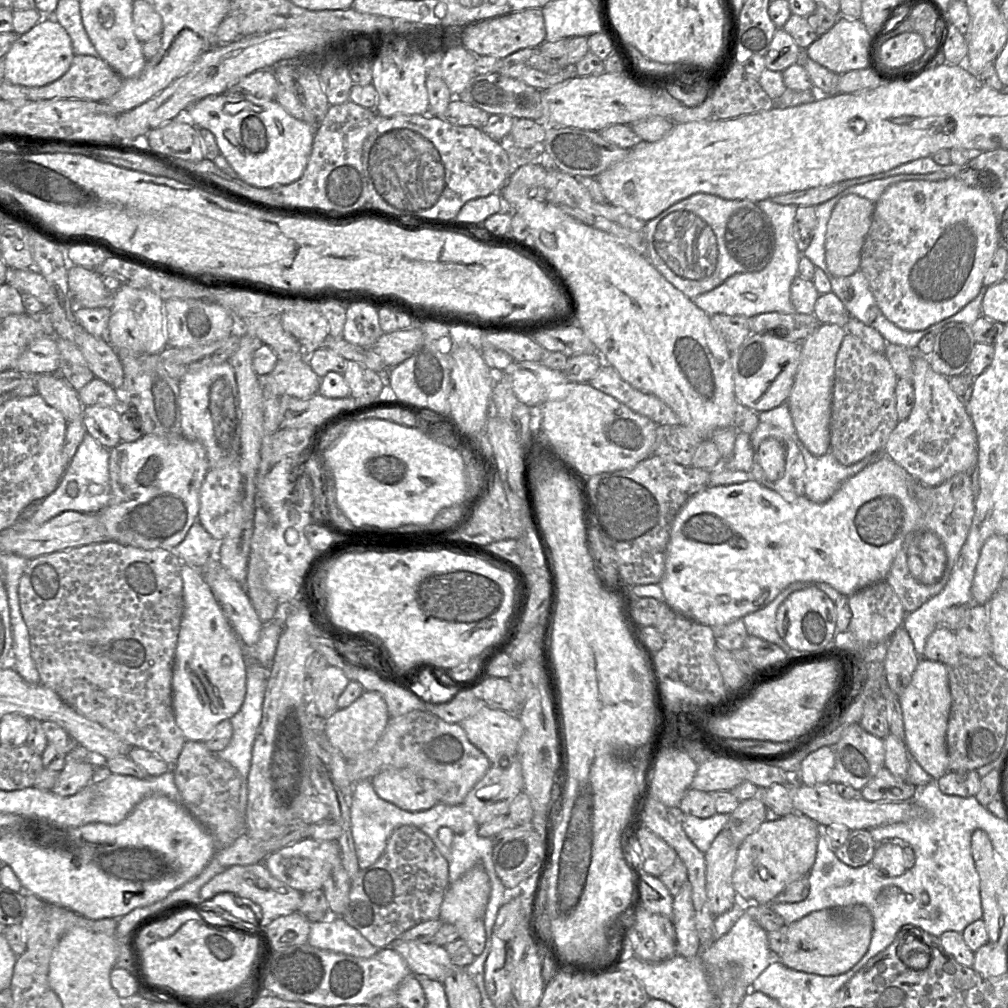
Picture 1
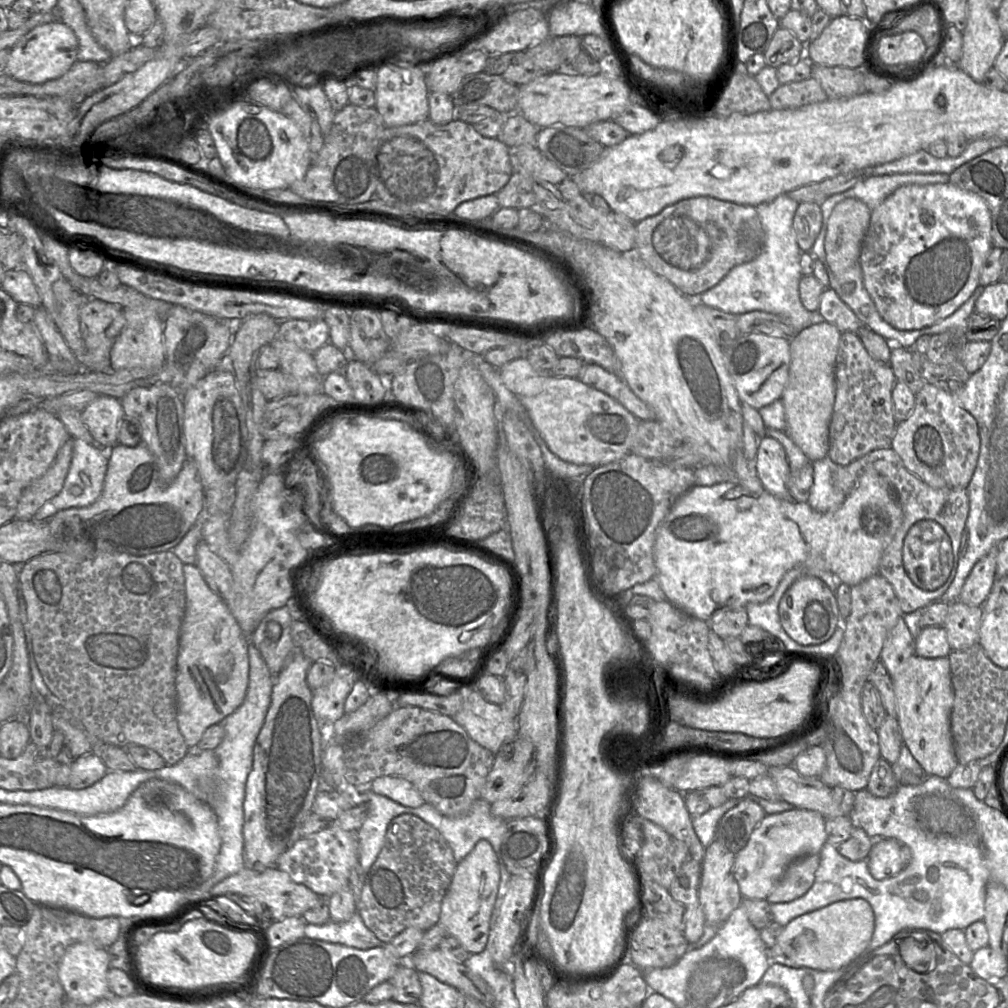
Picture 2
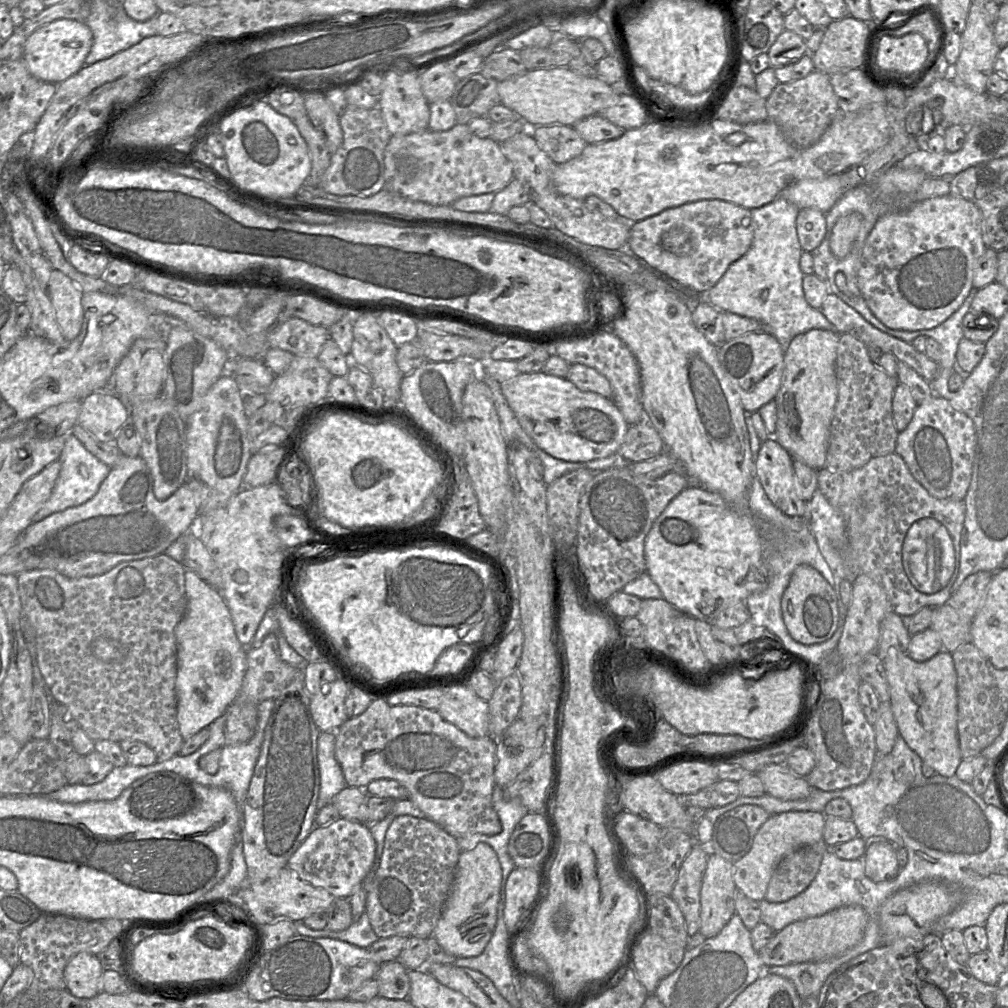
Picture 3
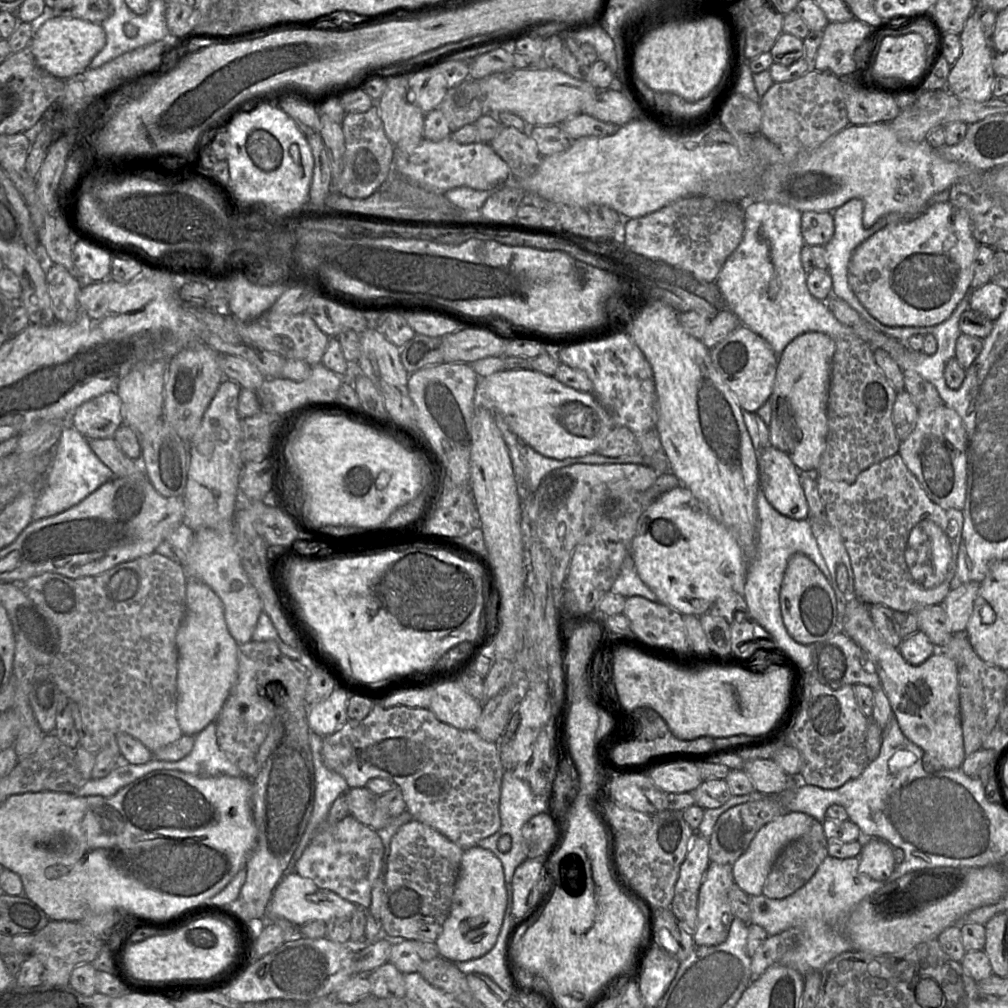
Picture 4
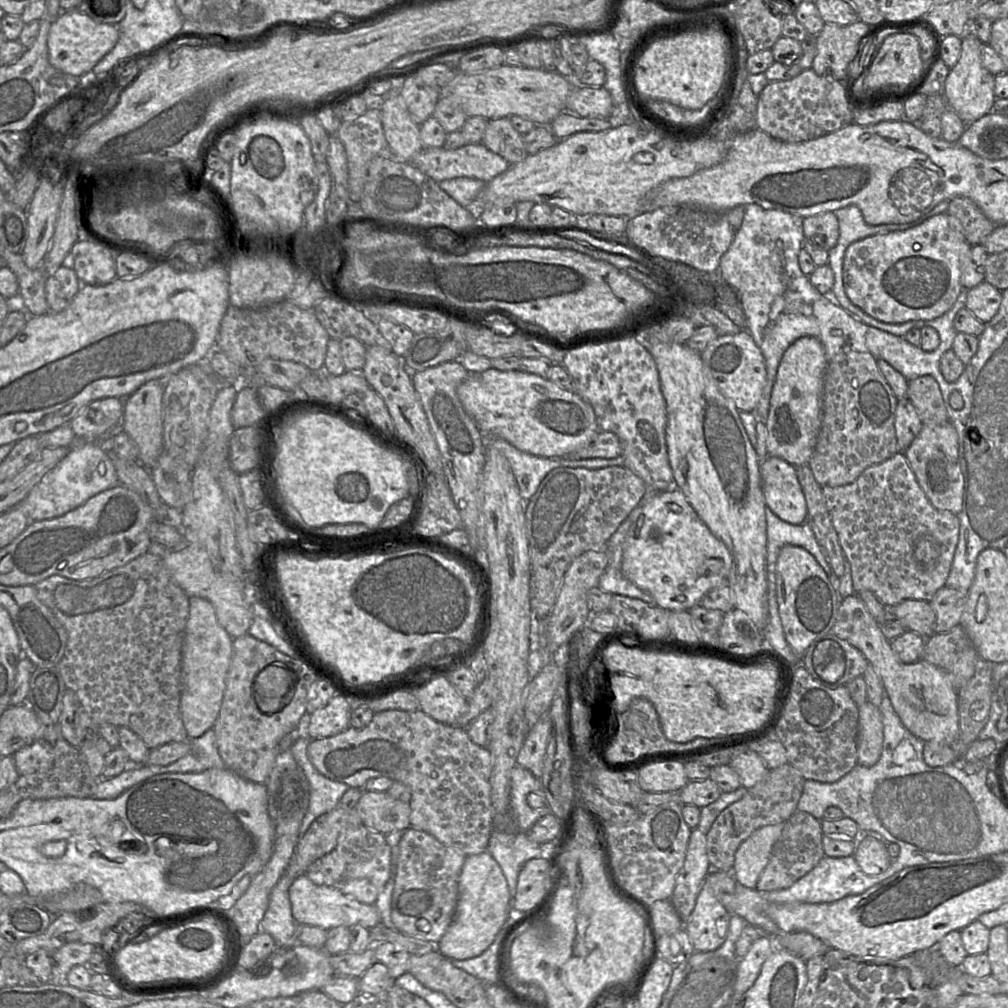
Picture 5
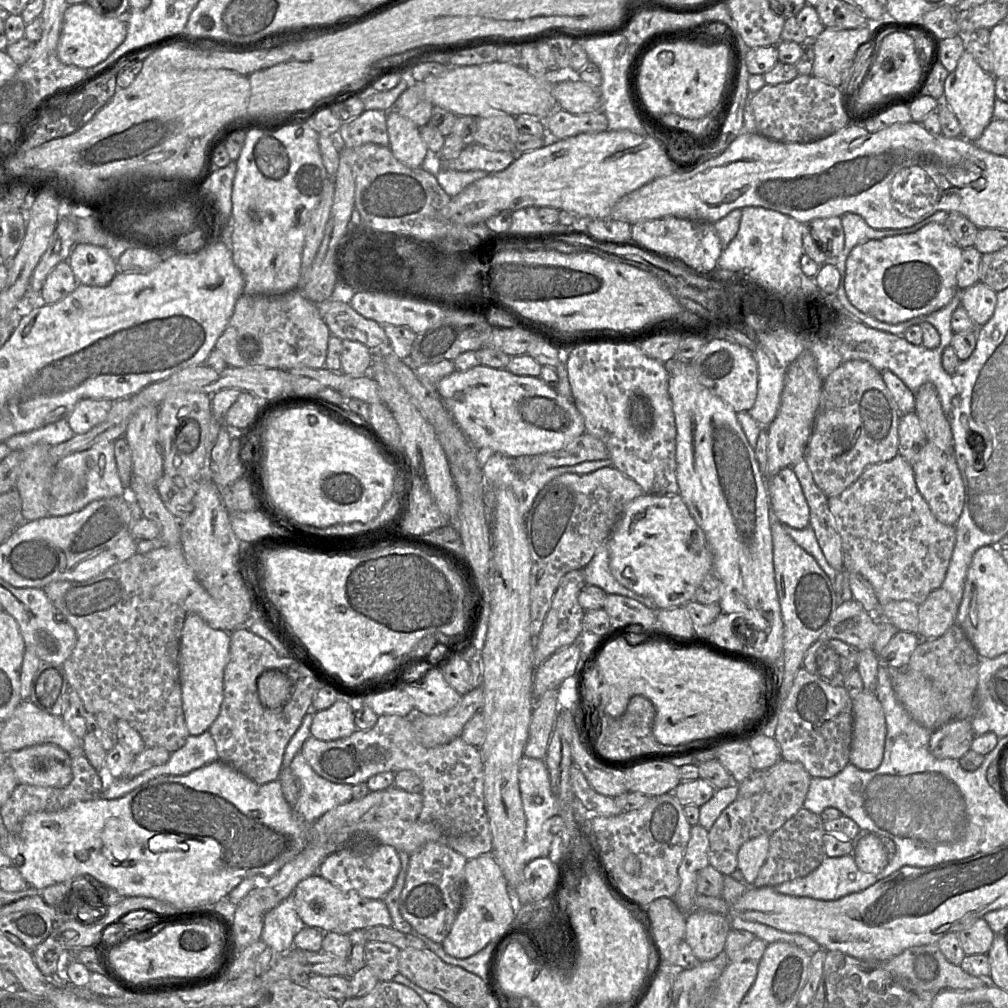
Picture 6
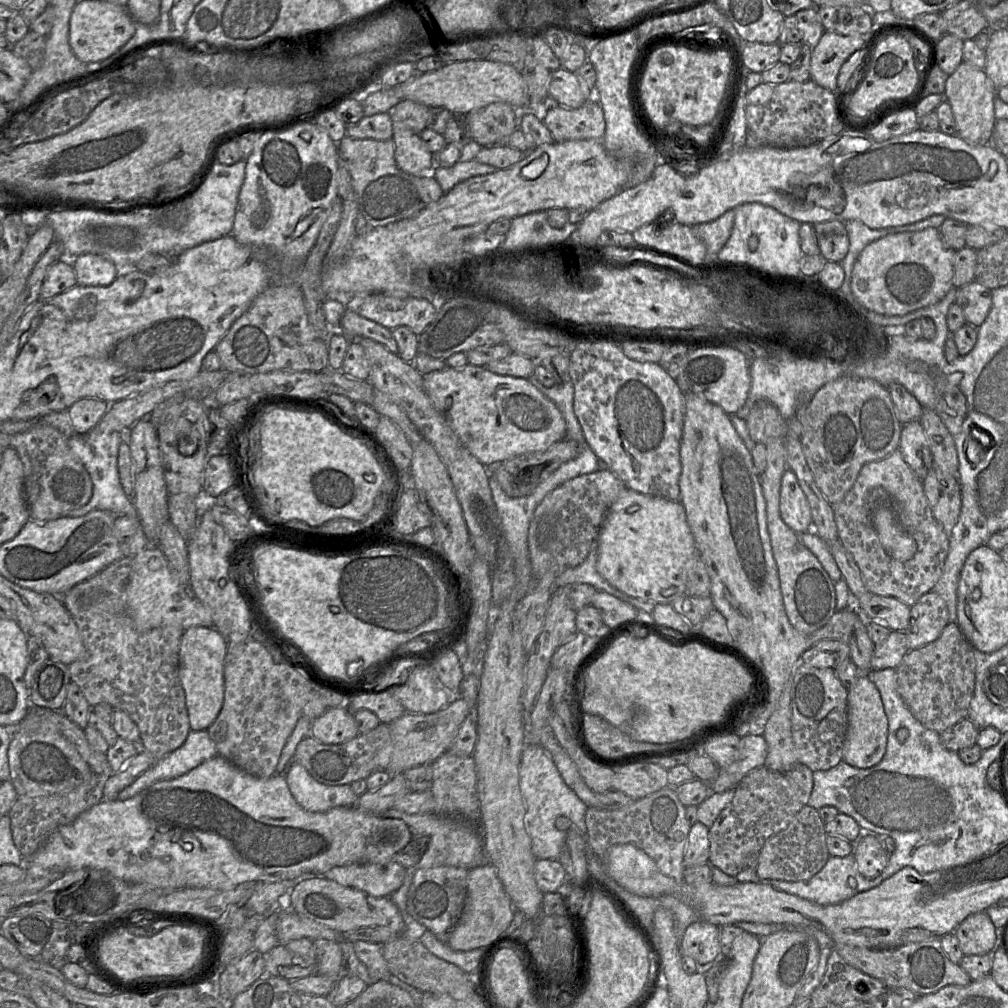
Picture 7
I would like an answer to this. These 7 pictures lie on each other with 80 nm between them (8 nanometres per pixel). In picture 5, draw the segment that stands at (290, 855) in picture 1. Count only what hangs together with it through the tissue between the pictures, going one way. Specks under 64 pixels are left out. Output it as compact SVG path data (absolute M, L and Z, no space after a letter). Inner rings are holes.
M363 823L347 828L334 850L313 862L306 875L318 885L337 888L344 895L365 904L374 904L390 877L391 848L383 833Z

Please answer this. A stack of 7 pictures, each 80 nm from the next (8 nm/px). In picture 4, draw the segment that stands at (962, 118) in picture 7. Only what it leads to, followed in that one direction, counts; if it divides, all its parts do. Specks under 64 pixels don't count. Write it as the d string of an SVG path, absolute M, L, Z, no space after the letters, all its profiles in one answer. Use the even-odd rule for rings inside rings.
M971 13L959 34L961 54L951 66L946 89L960 100L983 102L993 97L992 88L995 73L992 68L993 48L990 39L985 35L980 21Z

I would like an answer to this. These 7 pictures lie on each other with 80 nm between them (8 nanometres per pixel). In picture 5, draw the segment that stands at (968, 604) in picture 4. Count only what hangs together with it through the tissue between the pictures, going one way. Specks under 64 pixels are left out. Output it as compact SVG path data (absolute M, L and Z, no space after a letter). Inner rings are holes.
M940 588L929 602L933 609L935 621L935 634L948 632L955 626L960 625L960 619L967 602L968 592Z

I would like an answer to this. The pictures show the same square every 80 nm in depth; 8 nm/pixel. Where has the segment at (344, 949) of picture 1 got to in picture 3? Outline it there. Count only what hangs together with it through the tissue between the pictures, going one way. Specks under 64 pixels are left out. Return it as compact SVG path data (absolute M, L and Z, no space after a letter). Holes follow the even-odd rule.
M364 912L359 919L354 920L349 928L342 931L331 931L329 929L313 930L305 926L304 923L298 923L297 934L315 938L327 937L337 939L365 949L368 949L379 939L370 924L366 912Z

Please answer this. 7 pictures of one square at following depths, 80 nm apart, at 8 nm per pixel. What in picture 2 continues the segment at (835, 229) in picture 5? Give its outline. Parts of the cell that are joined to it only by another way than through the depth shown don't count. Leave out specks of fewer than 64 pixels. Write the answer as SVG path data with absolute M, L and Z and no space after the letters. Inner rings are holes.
M799 203L793 220L796 240L801 252L809 252L822 227L822 212L818 203Z

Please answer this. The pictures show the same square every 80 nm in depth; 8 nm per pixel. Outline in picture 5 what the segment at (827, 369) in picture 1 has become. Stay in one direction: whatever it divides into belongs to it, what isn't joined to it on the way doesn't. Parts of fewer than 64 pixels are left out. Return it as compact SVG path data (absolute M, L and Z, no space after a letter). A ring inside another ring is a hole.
M812 336L797 339L785 351L771 393L768 417L764 421L769 456L781 458L795 467L809 465L821 429L828 363L822 343Z

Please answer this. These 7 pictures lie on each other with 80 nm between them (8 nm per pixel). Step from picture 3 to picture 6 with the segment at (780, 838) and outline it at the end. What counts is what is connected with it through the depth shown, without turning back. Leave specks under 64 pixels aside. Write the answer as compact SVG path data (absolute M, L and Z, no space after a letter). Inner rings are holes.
M761 835L744 843L738 852L737 869L741 871L746 884L753 885L769 851L770 835Z

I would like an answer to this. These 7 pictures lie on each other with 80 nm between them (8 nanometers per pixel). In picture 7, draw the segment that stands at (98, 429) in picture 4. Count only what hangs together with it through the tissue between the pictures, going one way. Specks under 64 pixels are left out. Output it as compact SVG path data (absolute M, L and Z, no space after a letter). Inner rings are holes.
M82 398L69 409L73 429L76 434L86 434L101 420L112 403L97 398Z

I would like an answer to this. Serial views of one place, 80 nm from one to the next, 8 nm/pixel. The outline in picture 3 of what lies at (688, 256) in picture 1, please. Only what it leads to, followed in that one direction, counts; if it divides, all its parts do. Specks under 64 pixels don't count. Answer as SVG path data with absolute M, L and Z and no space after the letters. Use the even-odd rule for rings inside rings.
M705 199L668 208L657 215L630 224L628 250L659 274L697 293L706 293L722 278L732 263L746 254L753 239L754 221L750 209L718 199Z

